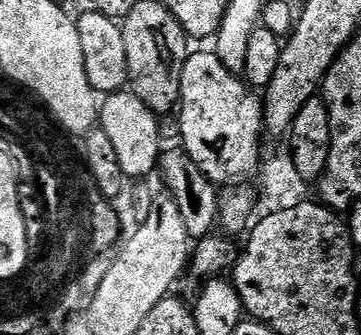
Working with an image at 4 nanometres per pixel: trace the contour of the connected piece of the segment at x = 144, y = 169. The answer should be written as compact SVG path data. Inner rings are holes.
M131 90L113 91L108 99L99 104L98 127L110 137L117 154L117 163L124 175L132 181L143 180L157 170L162 146L160 147L161 120Z

